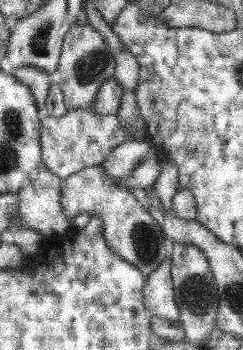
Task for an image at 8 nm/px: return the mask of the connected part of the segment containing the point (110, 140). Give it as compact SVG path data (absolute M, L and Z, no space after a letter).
M87 108L69 110L63 117L51 117L43 111L39 131L42 168L47 168L62 179L85 167L101 166L115 147L134 140L133 132L121 124L119 116L101 115Z

